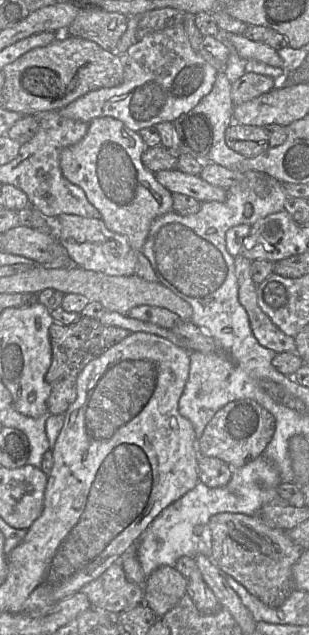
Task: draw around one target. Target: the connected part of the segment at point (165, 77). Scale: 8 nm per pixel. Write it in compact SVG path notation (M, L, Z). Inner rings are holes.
M183 24L148 33L119 55L124 66L122 83L86 93L57 110L61 116L86 124L95 118L111 117L138 133L161 122L173 122L192 110L211 91L218 74L193 50Z

